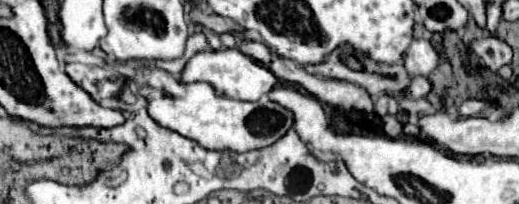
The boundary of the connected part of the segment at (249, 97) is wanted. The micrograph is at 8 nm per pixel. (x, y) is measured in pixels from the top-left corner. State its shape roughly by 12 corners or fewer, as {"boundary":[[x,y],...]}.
{"boundary":[[239,49],[195,53],[181,83],[205,81],[219,93],[259,101],[277,79]]}

